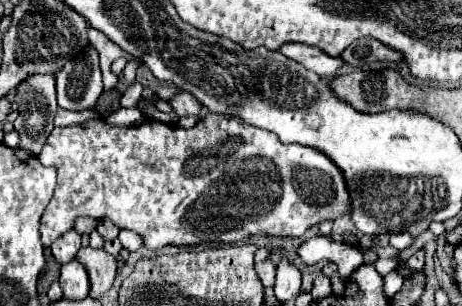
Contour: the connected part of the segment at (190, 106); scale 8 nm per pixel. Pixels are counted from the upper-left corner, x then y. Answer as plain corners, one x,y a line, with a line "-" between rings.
181,93
179,97
171,99
171,107
175,109
175,113
179,117
199,117
201,119
201,103
197,103
197,99
193,99
189,93

